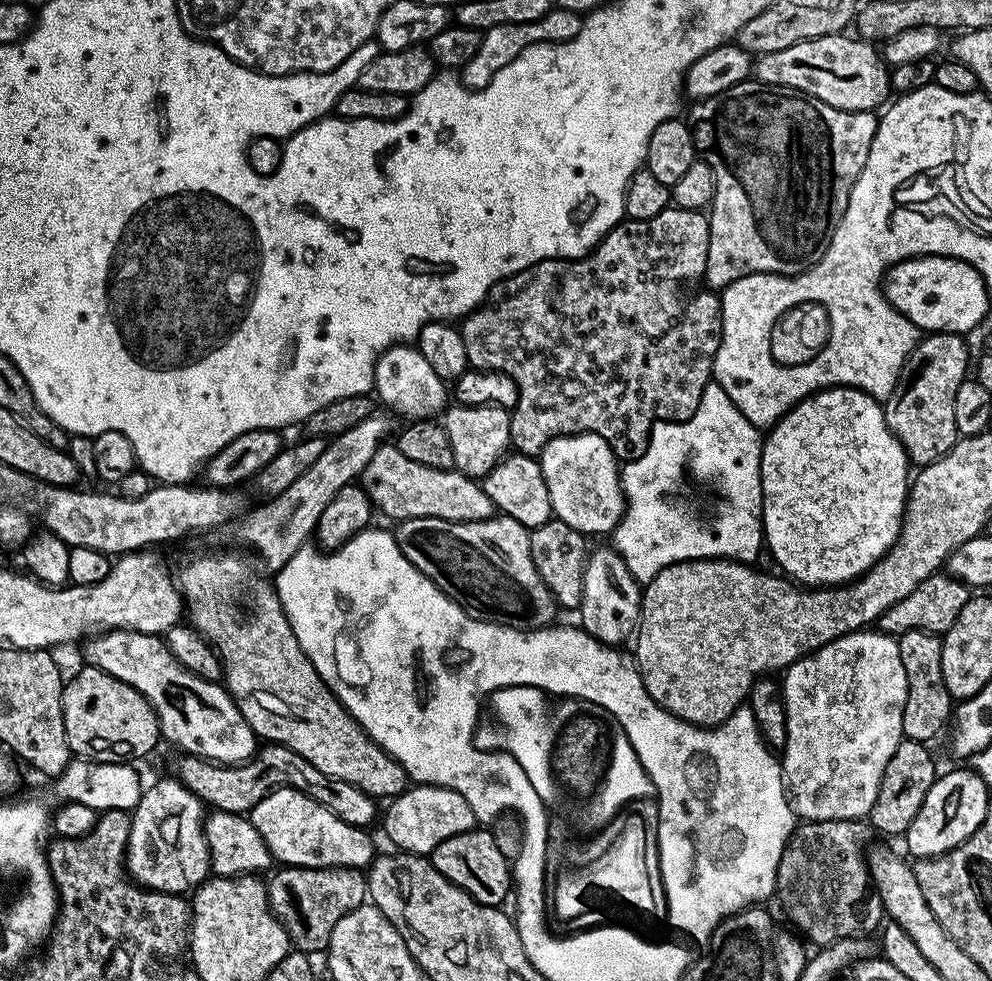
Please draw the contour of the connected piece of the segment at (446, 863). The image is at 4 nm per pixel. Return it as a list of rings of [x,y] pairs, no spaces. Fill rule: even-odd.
[[[477,826],[470,832],[462,834],[454,834],[454,838],[446,838],[446,842],[442,842],[431,853],[430,859],[434,867],[438,869],[442,875],[450,882],[454,882],[454,886],[458,886],[462,890],[466,890],[466,894],[470,894],[480,904],[503,905],[504,899],[509,899],[510,889],[514,884],[514,872],[510,867],[510,860],[504,857],[504,852],[500,849],[500,844],[488,832],[483,832],[483,827]]]

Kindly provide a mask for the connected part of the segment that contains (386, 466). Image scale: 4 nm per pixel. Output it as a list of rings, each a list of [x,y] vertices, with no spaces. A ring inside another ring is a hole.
[[[385,442],[378,450],[374,450],[374,458],[364,471],[368,478],[358,480],[361,488],[366,490],[373,509],[384,516],[389,516],[392,522],[409,520],[410,518],[442,518],[450,522],[478,522],[490,518],[494,509],[490,498],[486,494],[483,483],[479,480],[472,480],[466,474],[457,472],[455,468],[450,470],[434,470],[434,466],[422,466],[422,462],[413,462],[398,450],[395,443]]]

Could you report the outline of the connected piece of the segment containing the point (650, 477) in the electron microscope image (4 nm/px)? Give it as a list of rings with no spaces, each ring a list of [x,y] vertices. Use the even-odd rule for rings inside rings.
[[[715,380],[708,382],[703,391],[702,401],[698,404],[698,410],[688,420],[662,420],[652,427],[652,433],[648,439],[646,450],[636,460],[629,460],[623,465],[620,473],[620,483],[624,489],[626,507],[624,516],[614,529],[614,547],[620,553],[620,557],[626,562],[630,574],[647,582],[653,580],[666,566],[674,566],[678,562],[701,559],[702,554],[708,558],[720,558],[725,560],[739,560],[742,564],[752,564],[760,548],[765,547],[763,521],[763,496],[761,494],[761,452],[764,449],[764,439],[761,429],[753,426],[730,402],[730,394],[722,390],[722,386]],[[732,440],[740,440],[740,444],[752,444],[752,452],[756,452],[756,472],[748,476],[748,472],[740,475],[739,479],[730,488],[733,499],[737,503],[743,502],[744,508],[741,516],[723,515],[710,512],[708,502],[700,500],[682,500],[676,508],[662,506],[662,500],[658,498],[662,494],[662,486],[672,480],[676,486],[680,486],[684,492],[693,483],[693,478],[700,482],[707,482],[715,474],[717,478],[730,478],[728,475],[728,452],[736,448]]]

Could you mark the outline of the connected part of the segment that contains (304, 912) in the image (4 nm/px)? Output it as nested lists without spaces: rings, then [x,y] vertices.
[[[280,866],[277,867],[271,875],[272,874],[273,876],[270,878],[267,877],[266,880],[268,885],[268,907],[271,908],[273,914],[278,917],[280,925],[287,930],[291,947],[309,954],[317,954],[316,952],[323,953],[330,942],[330,934],[334,934],[334,926],[338,926],[338,922],[342,922],[342,918],[346,918],[346,914],[350,914],[350,910],[362,906],[369,899],[367,875],[358,868],[293,868],[291,866]]]

